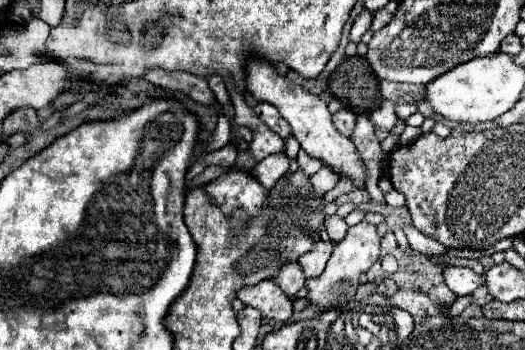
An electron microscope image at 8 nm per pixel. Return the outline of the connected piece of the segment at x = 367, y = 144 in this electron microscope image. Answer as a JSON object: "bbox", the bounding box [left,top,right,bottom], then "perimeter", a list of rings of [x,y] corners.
{"bbox":[350,115,386,203],"perimeter":[[[356,115],[356,127],[350,135],[350,141],[358,149],[358,155],[362,155],[362,161],[366,163],[366,191],[370,193],[372,201],[386,203],[384,193],[378,189],[378,179],[384,169],[386,151],[382,149],[378,137],[374,135],[374,123],[370,115]]]}

